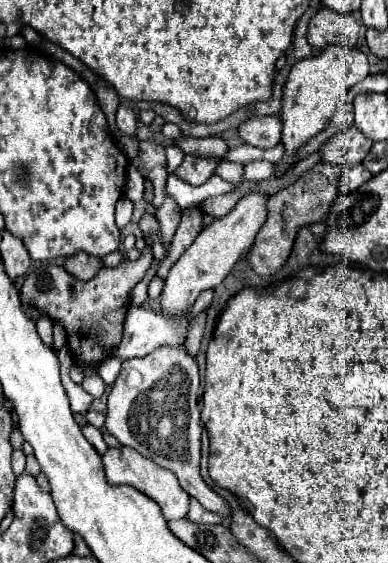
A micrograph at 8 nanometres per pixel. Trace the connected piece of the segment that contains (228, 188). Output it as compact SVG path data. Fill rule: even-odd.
M212 176L204 186L200 186L200 194L202 194L202 200L206 200L208 196L216 196L216 194L228 194L228 192L234 192L240 184L232 184L232 182L226 182L226 180L220 180L220 176Z

